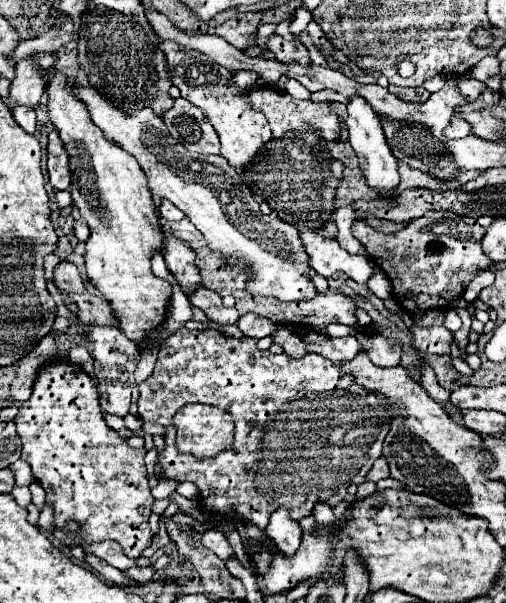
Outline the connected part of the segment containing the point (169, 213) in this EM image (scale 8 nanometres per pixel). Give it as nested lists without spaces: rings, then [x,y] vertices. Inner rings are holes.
[[[161,200],[161,202],[157,202],[157,204],[159,204],[159,214],[161,214],[167,222],[175,222],[175,220],[185,218],[185,214],[183,214],[177,206],[173,206],[169,200]]]

